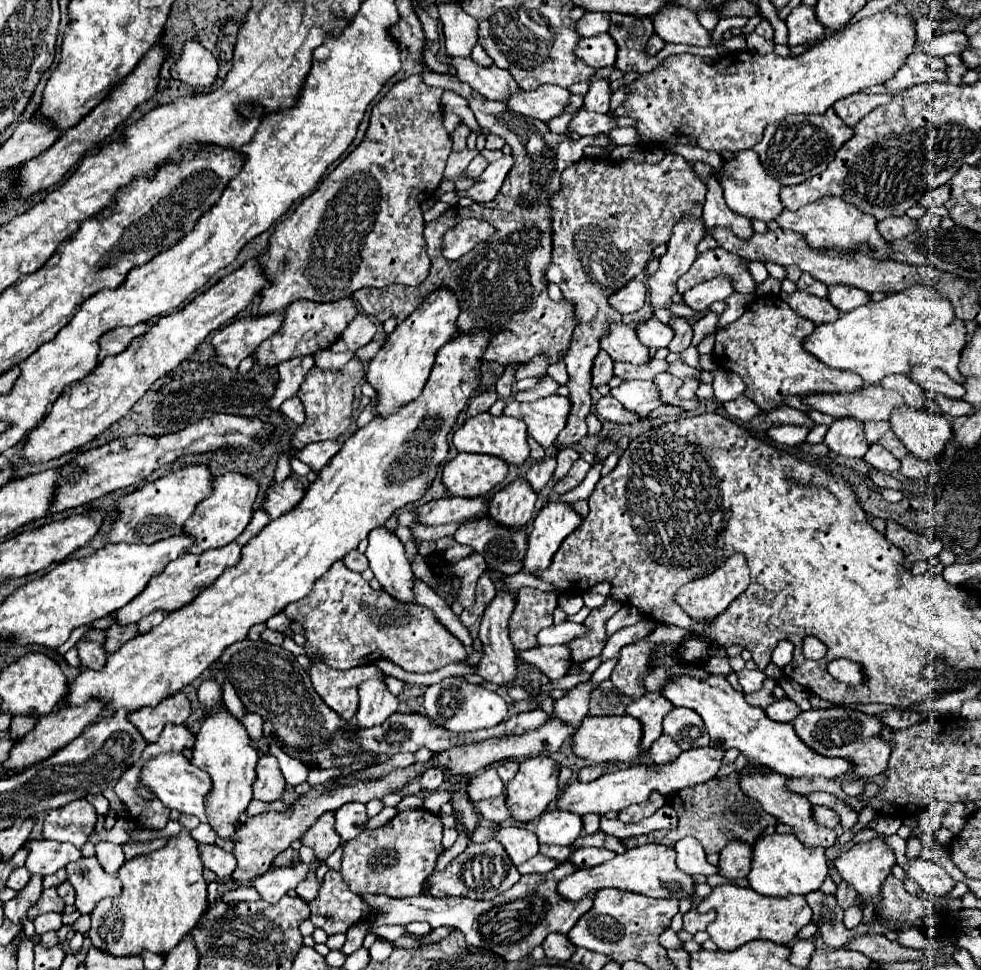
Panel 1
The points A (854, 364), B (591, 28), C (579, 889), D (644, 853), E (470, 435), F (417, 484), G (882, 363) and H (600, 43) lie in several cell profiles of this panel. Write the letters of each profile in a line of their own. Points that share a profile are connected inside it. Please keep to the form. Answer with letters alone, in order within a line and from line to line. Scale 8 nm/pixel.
A G
B
C D
E
F
H

